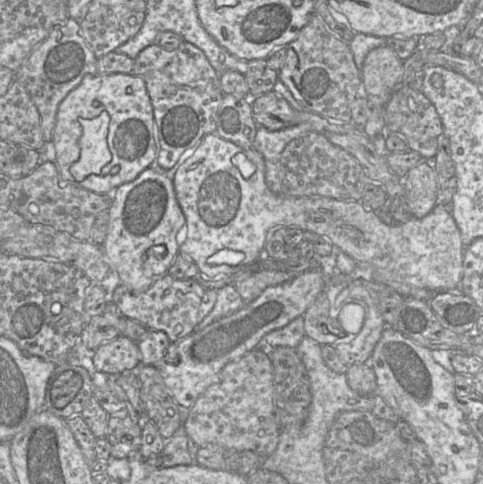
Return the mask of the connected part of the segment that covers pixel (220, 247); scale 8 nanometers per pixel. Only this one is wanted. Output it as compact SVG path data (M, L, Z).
M216 133L205 135L191 151L184 152L172 180L176 198L186 219L187 238L179 252L190 258L207 279L231 276L243 266L264 256L267 234L276 226L299 227L325 237L356 262L368 262L401 278L401 282L429 291L455 291L463 274L465 247L451 213L451 205L439 204L425 217L412 217L403 224L387 225L361 201L344 201L323 196L291 197L274 194L265 180L265 163L254 148L243 149Z

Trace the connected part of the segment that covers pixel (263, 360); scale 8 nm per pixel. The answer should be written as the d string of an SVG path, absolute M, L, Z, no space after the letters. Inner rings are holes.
M254 349L248 352L246 355L244 355L240 359L227 364L220 372L217 382L211 384L205 390L205 392L195 401L193 406L189 409L187 419L184 422L184 428L185 428L187 436L198 447L206 446L207 444L216 444L218 446L225 448L226 450L231 450L235 452L253 451L265 457L268 457L271 454L273 454L278 446L281 429L279 424L277 423L277 415L275 414L274 376L273 376L272 364L269 359L269 349Z

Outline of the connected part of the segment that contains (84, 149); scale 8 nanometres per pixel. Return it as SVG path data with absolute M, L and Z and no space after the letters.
M103 111L94 119L79 118L78 121L83 130L79 139L80 157L71 165L70 172L80 182L90 174L98 175L112 155L107 142L109 113Z

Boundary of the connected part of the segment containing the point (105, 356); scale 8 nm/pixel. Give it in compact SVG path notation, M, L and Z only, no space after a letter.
M119 336L103 343L91 354L91 368L111 375L135 372L141 365L141 354L137 342Z

